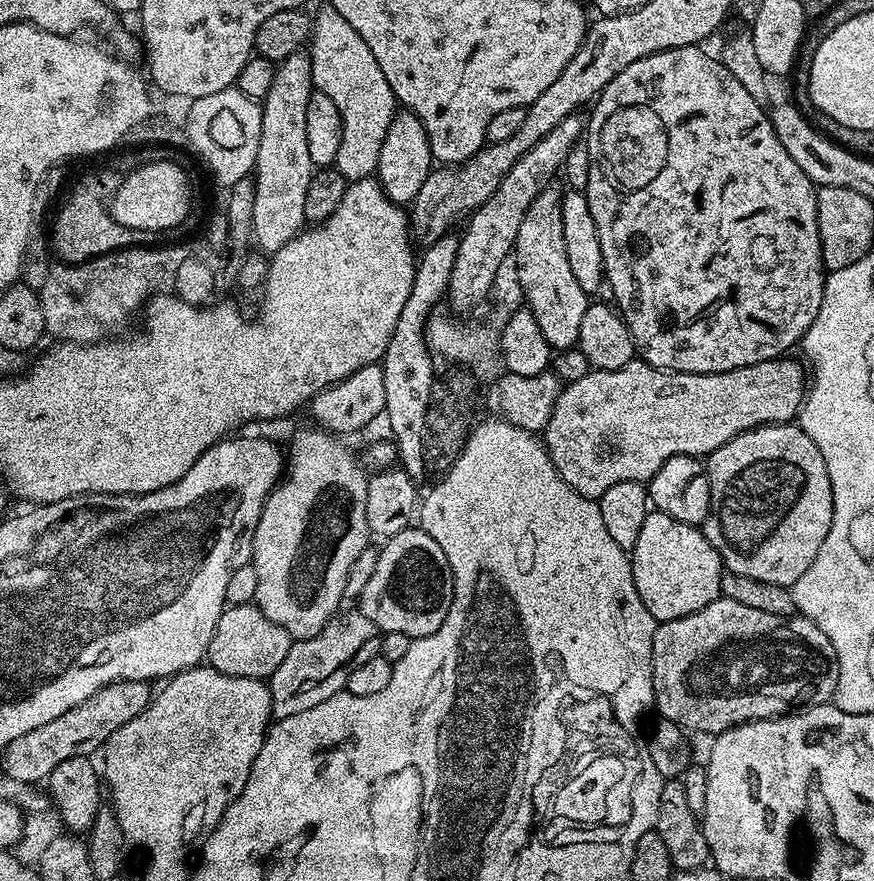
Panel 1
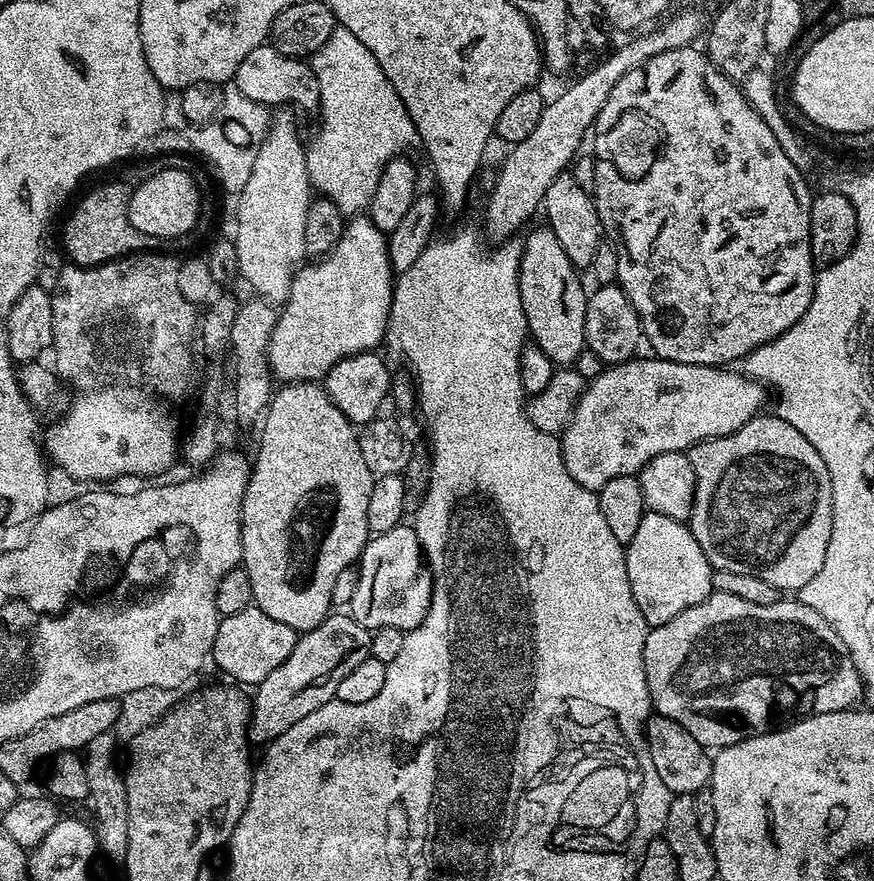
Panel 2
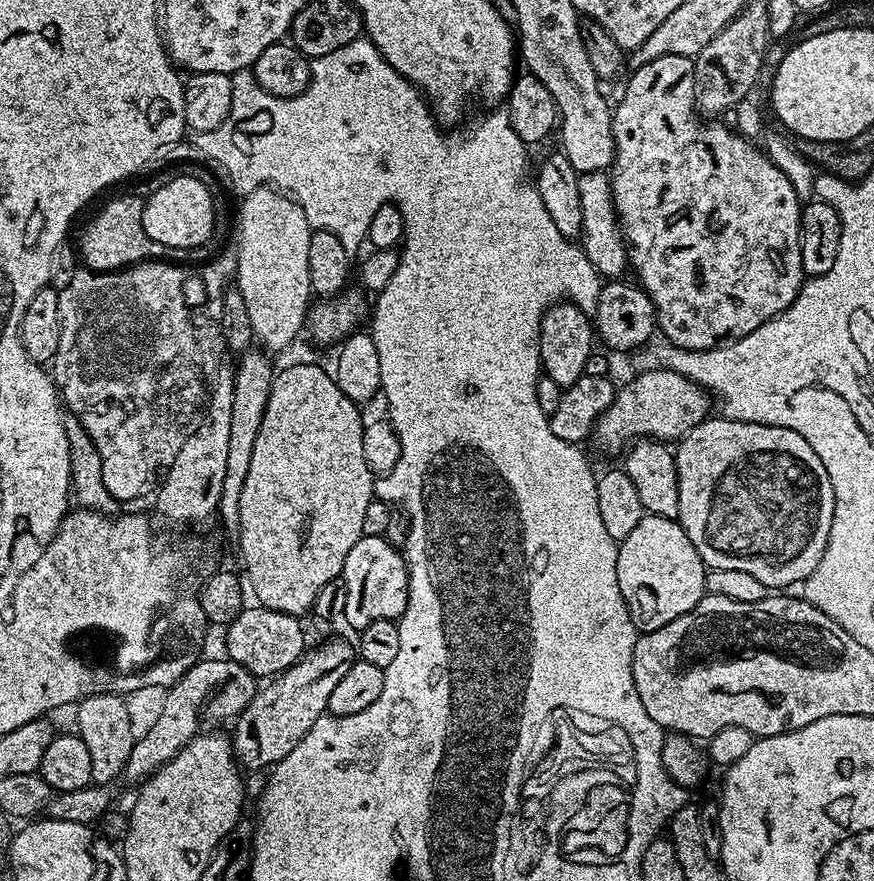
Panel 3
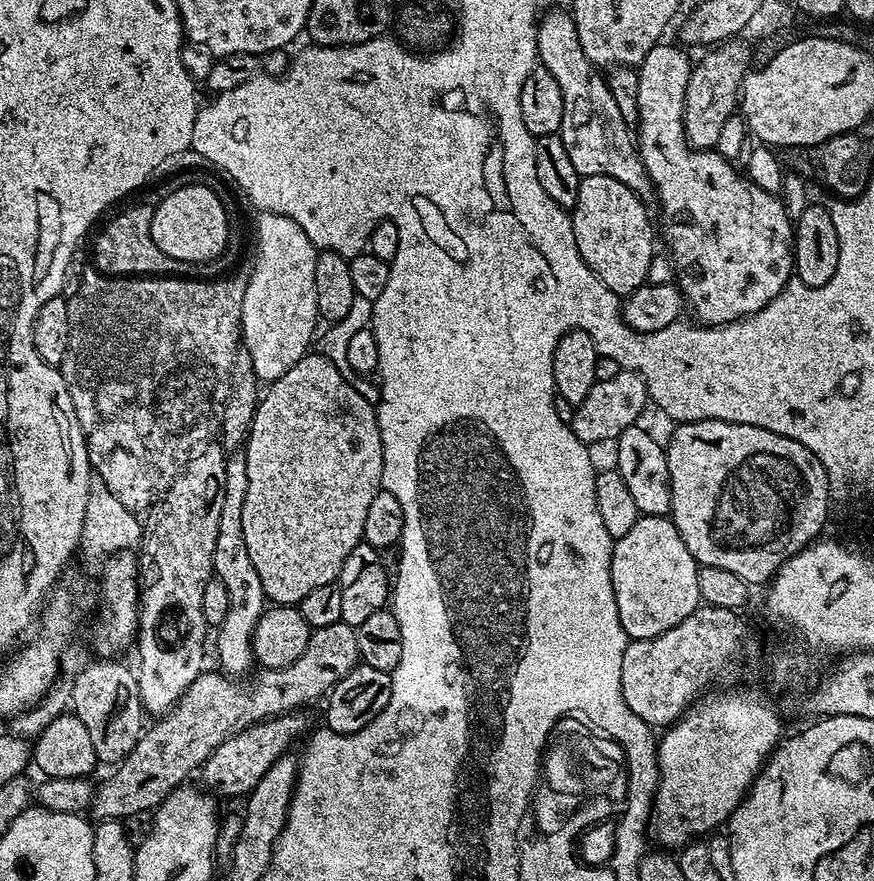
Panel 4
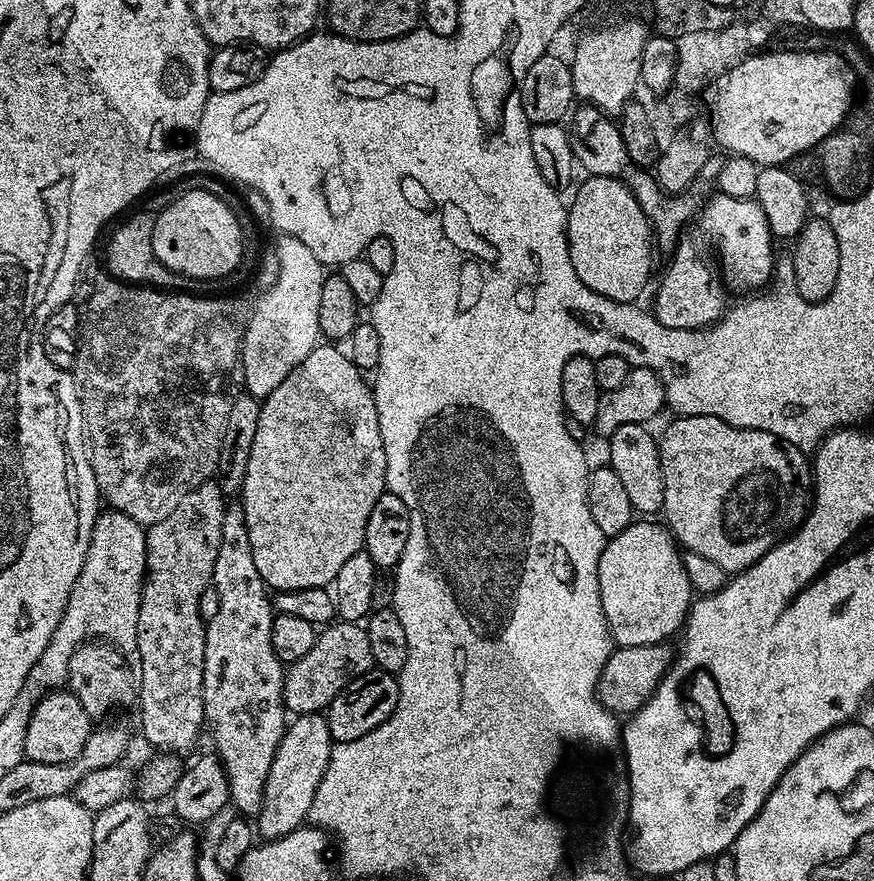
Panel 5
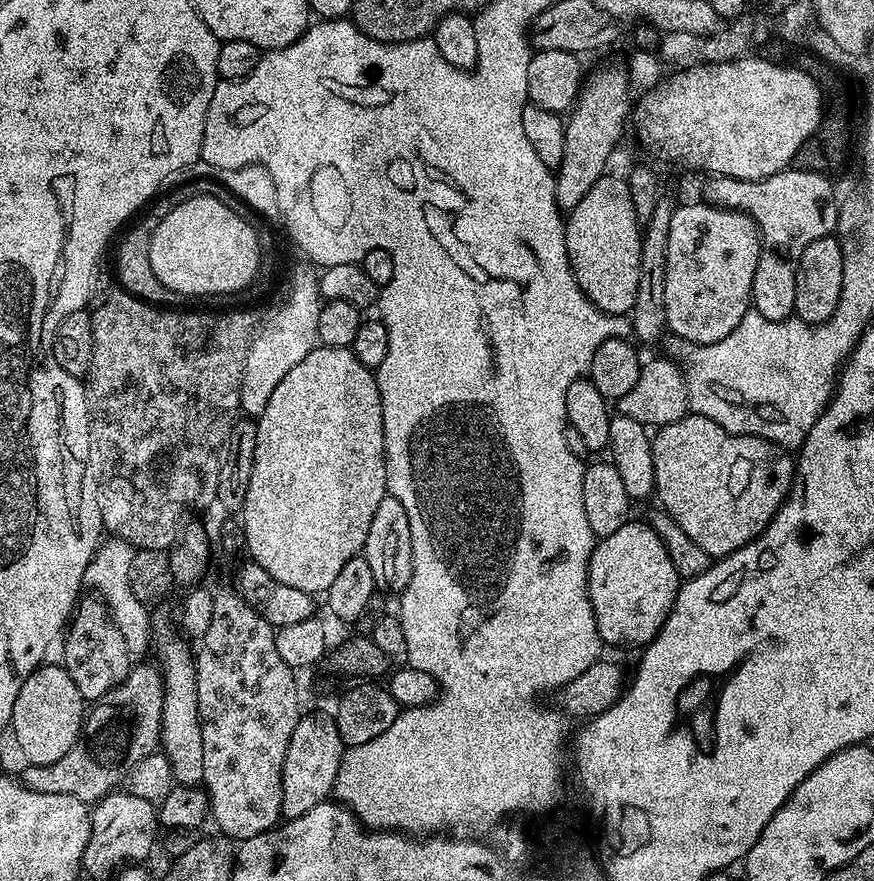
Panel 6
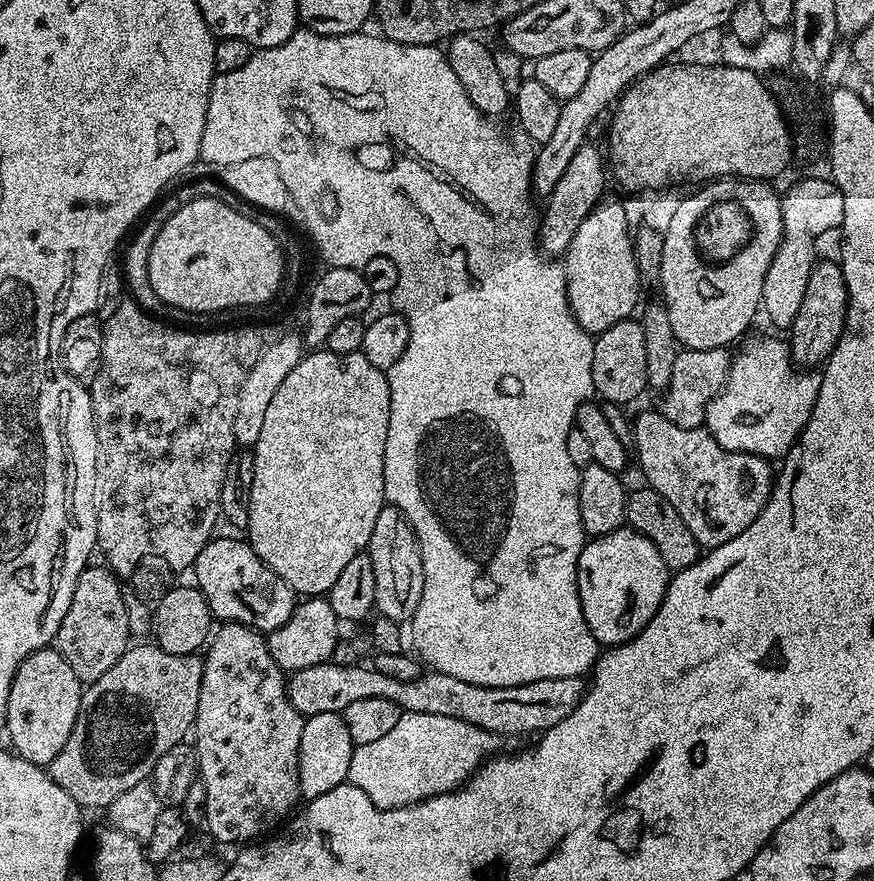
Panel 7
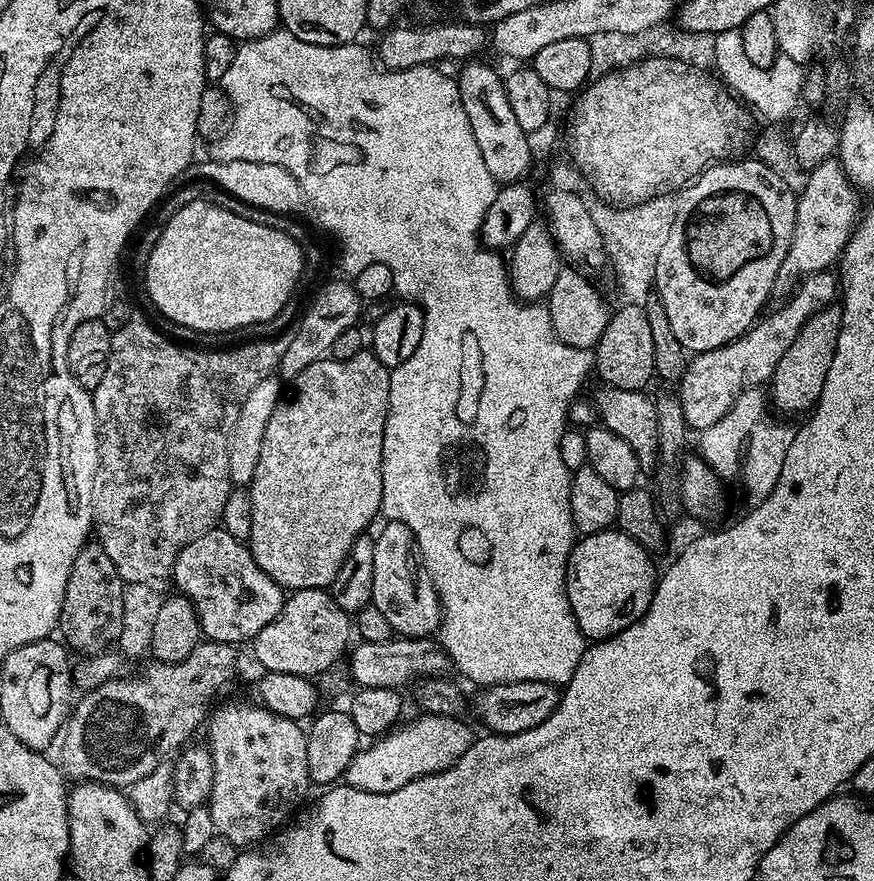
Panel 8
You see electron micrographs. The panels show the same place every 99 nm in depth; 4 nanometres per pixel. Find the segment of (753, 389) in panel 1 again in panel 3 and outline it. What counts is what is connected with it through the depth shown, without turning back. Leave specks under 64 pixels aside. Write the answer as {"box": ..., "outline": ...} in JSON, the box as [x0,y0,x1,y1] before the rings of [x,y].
{"box":[594,368,709,453],"outline":[[[649,368],[639,374],[641,376],[634,377],[629,384],[621,383],[617,387],[616,396],[596,423],[594,440],[612,452],[619,453],[625,446],[641,438],[661,442],[679,441],[681,436],[709,415],[709,393],[689,376],[683,376],[669,368]]]}

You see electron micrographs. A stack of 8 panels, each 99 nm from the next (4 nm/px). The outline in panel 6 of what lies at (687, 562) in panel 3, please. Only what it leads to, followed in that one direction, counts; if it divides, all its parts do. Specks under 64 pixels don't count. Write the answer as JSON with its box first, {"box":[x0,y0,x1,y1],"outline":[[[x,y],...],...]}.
{"box":[588,522,681,646],"outline":[[[629,522],[614,534],[599,537],[588,559],[588,597],[601,641],[647,646],[666,622],[681,583],[651,523]]]}

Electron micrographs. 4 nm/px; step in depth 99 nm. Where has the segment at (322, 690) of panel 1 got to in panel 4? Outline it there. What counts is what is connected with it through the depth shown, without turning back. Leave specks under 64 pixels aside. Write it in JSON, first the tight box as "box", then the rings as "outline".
{"box":[198,714,309,798],"outline":[[[289,714],[287,716],[273,716],[267,720],[259,720],[256,724],[244,728],[235,736],[226,738],[222,746],[206,758],[206,762],[199,769],[198,776],[204,779],[203,787],[214,790],[215,795],[220,798],[231,796],[247,797],[248,793],[258,786],[262,774],[278,762],[278,758],[289,755],[292,743],[303,734],[309,731],[308,720],[304,714]]]}

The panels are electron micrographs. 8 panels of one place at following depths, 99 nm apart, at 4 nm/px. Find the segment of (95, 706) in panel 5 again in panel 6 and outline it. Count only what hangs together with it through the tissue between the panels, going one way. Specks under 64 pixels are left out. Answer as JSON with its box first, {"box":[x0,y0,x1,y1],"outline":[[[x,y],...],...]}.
{"box":[62,598,134,702],"outline":[[[84,598],[77,603],[70,617],[70,623],[63,633],[64,660],[62,659],[62,666],[68,671],[70,678],[74,678],[74,686],[78,686],[78,694],[82,694],[85,701],[99,702],[109,690],[117,688],[126,679],[129,670],[132,669],[134,657],[126,646],[126,638],[122,630],[118,630],[118,626],[112,621],[112,615],[108,613],[107,607],[99,599],[91,599]]]}

